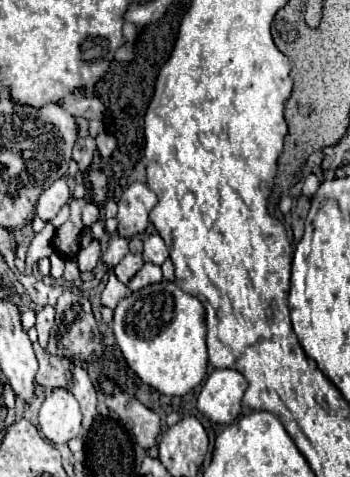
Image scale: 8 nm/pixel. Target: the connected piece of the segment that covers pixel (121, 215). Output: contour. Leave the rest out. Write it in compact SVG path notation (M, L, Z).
M132 183L124 189L118 201L118 235L130 239L148 227L148 215L156 207L158 197L146 183Z

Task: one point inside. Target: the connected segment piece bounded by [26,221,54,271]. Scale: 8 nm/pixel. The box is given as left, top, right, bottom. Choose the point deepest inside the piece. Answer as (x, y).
(40, 247)

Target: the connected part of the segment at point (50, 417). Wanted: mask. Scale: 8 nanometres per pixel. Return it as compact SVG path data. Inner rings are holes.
M56 389L46 397L38 415L42 435L56 445L64 445L70 439L78 437L80 421L82 415L78 401L70 391L62 389Z

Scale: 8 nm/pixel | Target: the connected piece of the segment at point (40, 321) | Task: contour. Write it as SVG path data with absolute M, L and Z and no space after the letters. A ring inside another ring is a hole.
M44 305L36 309L36 329L38 329L38 343L42 347L46 347L48 343L48 333L54 325L54 307L52 305Z

